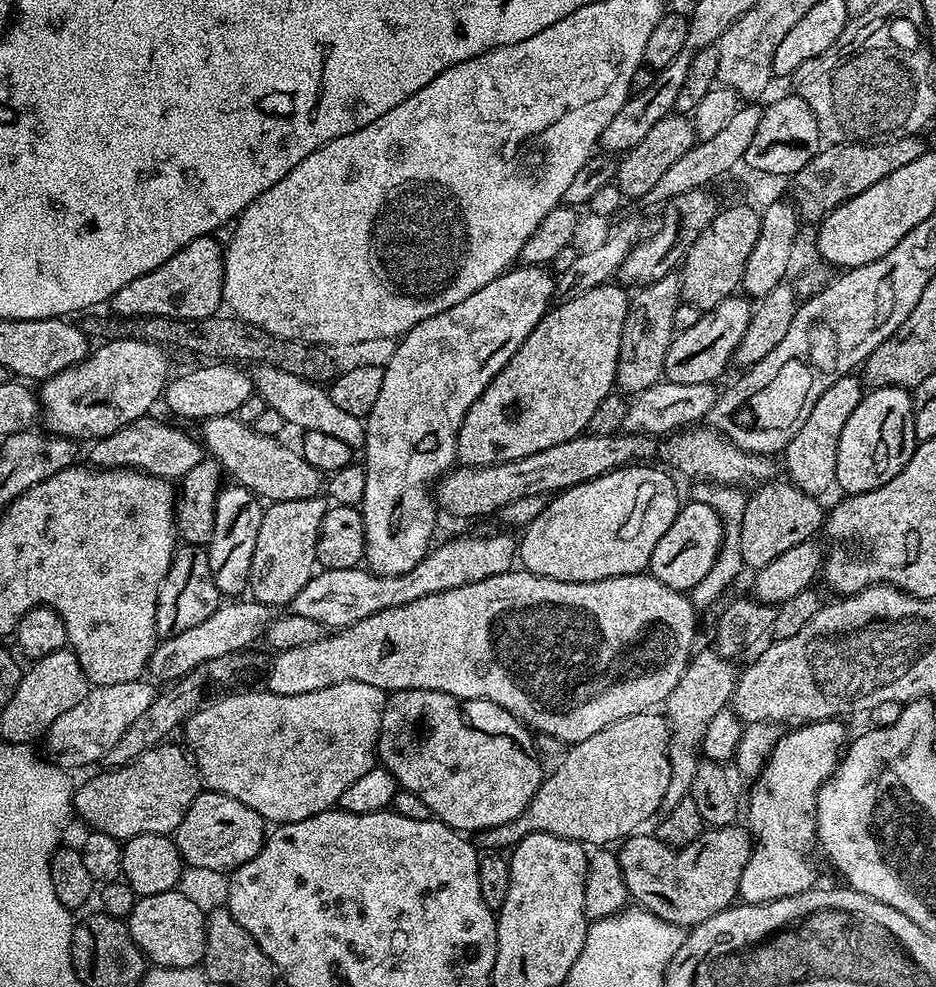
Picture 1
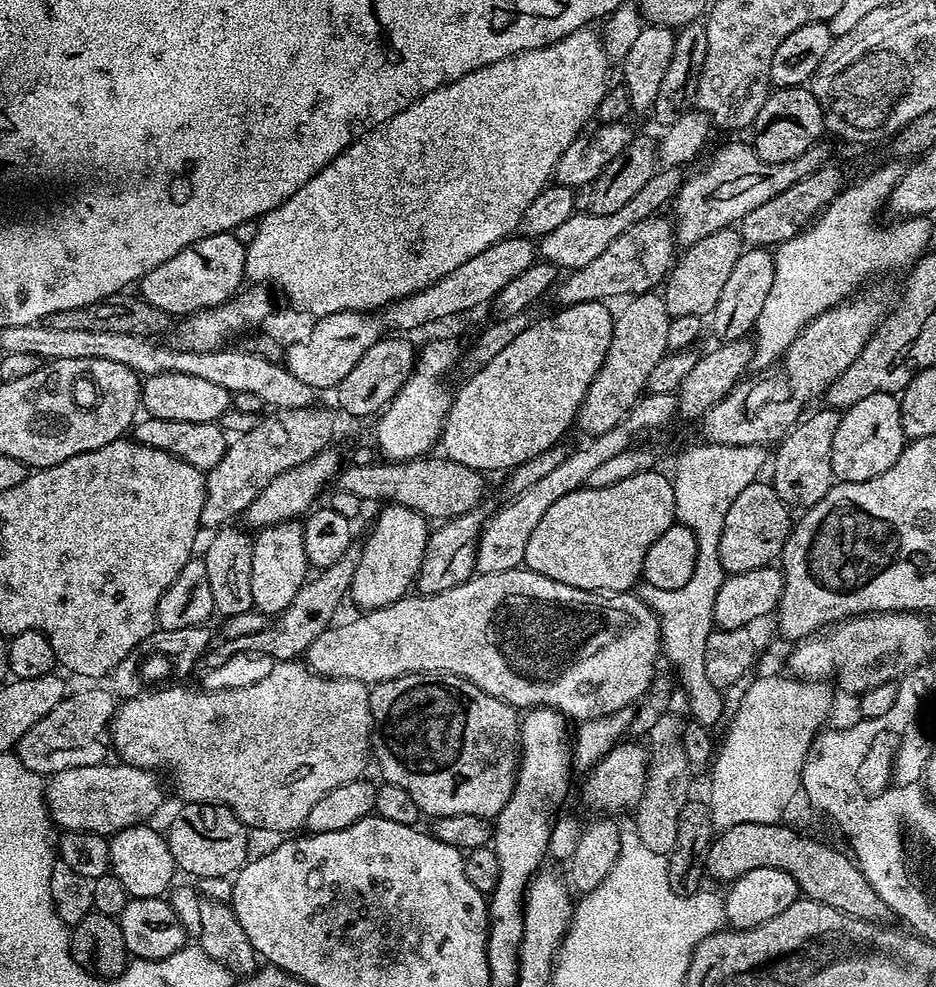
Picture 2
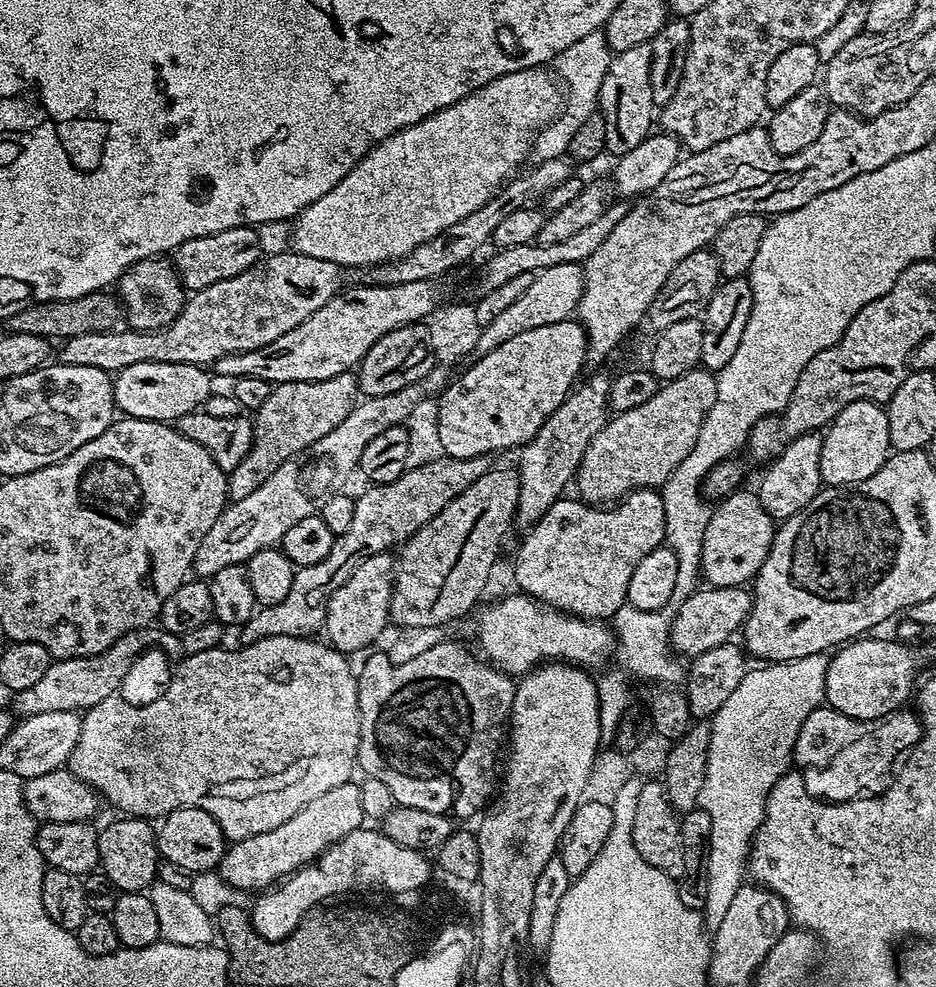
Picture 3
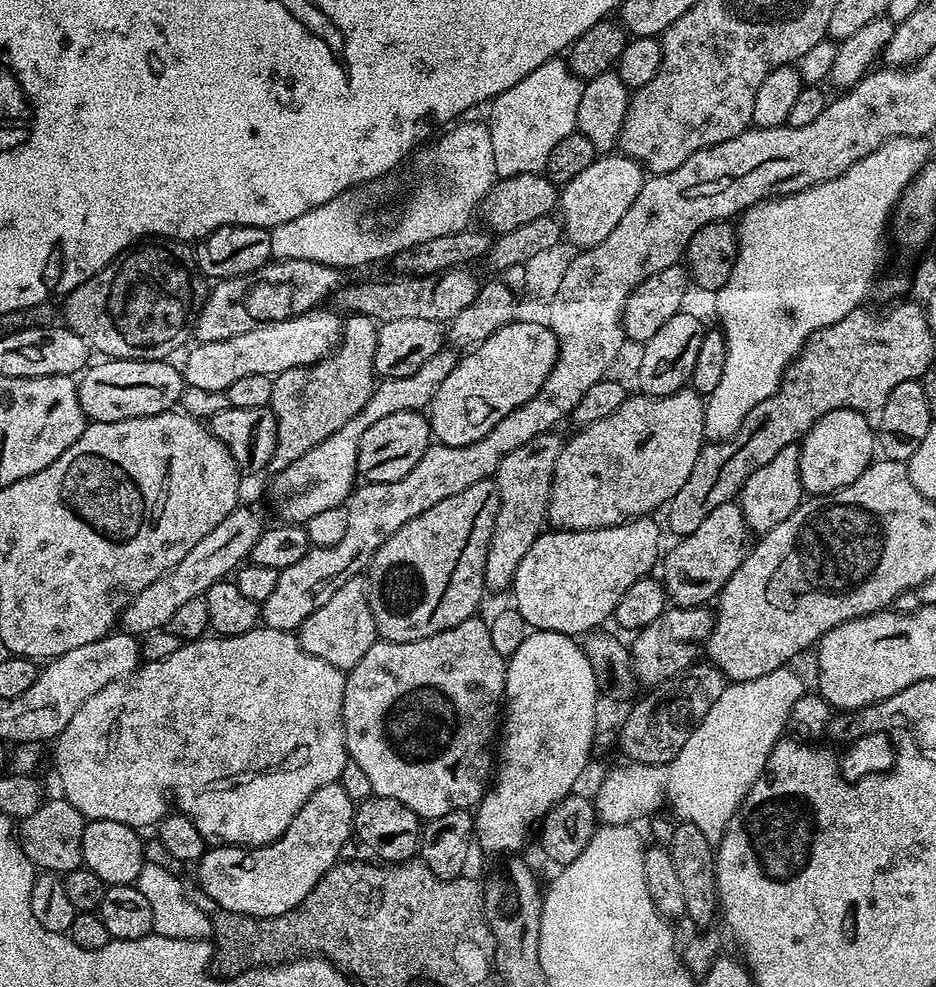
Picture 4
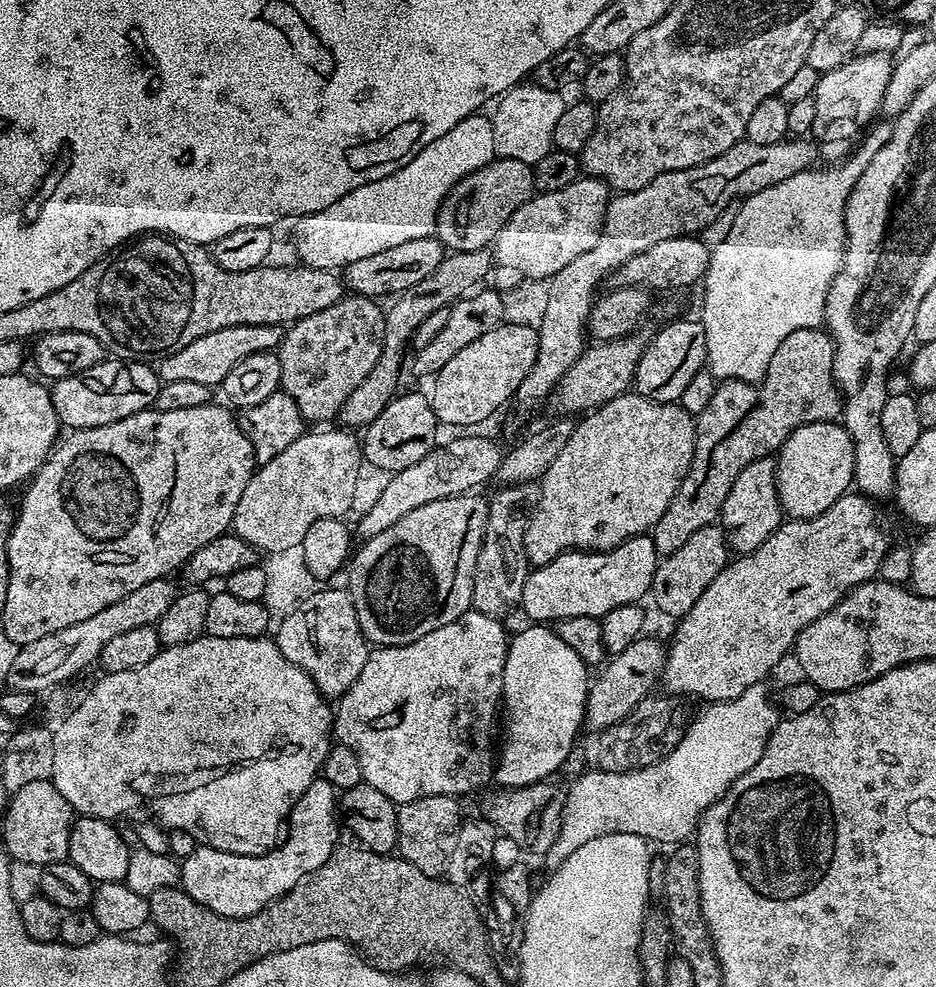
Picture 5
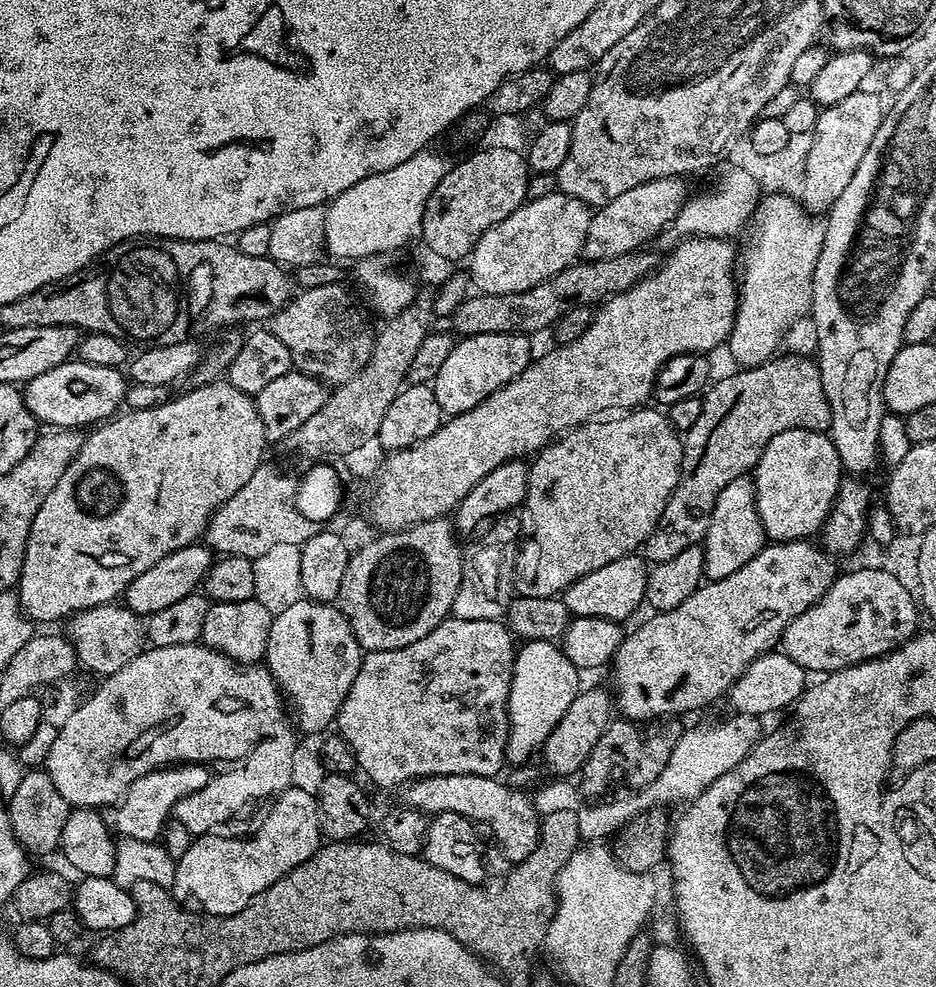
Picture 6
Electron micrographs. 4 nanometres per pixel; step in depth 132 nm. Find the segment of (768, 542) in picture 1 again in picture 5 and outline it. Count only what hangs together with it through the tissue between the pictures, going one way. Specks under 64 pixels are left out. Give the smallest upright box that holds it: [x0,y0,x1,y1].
[650,523,730,618]

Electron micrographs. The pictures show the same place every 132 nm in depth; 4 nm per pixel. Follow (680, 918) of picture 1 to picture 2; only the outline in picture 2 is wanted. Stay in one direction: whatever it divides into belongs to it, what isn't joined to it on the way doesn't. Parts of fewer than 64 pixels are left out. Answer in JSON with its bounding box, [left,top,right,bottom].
[706,822,890,922]

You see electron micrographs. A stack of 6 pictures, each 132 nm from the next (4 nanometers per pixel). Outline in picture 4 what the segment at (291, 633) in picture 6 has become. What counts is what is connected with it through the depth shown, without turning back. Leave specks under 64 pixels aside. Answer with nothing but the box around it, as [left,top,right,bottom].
[298,578,378,670]

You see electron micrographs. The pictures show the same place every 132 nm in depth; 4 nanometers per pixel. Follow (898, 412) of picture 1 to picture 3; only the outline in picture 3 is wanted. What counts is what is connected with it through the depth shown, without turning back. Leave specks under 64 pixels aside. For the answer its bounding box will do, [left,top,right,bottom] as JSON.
[820,400,893,488]

